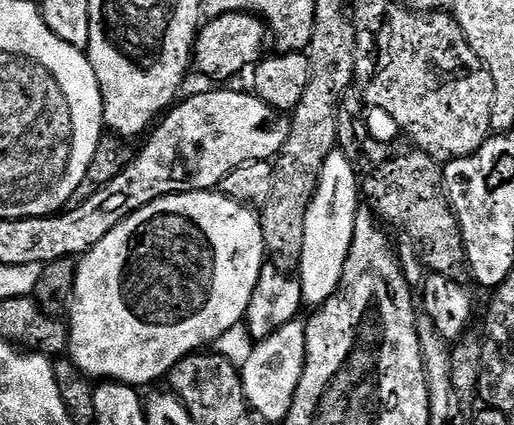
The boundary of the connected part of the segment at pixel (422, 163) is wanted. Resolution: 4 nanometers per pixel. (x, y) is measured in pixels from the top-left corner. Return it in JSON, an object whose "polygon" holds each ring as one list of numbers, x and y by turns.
{"polygon":[[411,151,405,156,393,155,383,166,367,173,362,184,363,195,368,195,376,203,375,211,385,225,393,224,406,239,412,240,413,246,420,251,418,256,423,267,429,273,459,277,459,272,463,273,466,268,464,239,456,215,452,213,452,205,448,202,448,194,444,190,441,161,422,151]]}

